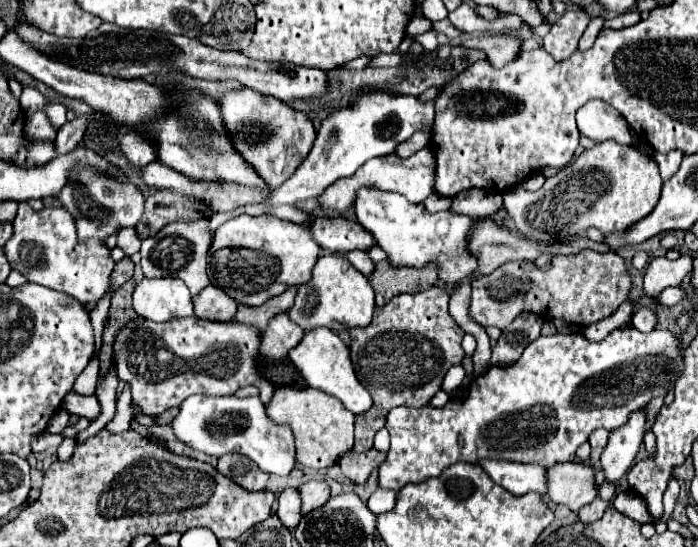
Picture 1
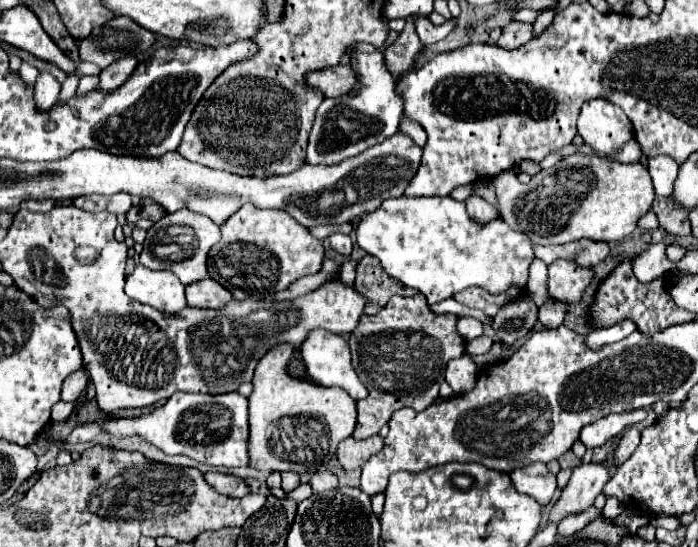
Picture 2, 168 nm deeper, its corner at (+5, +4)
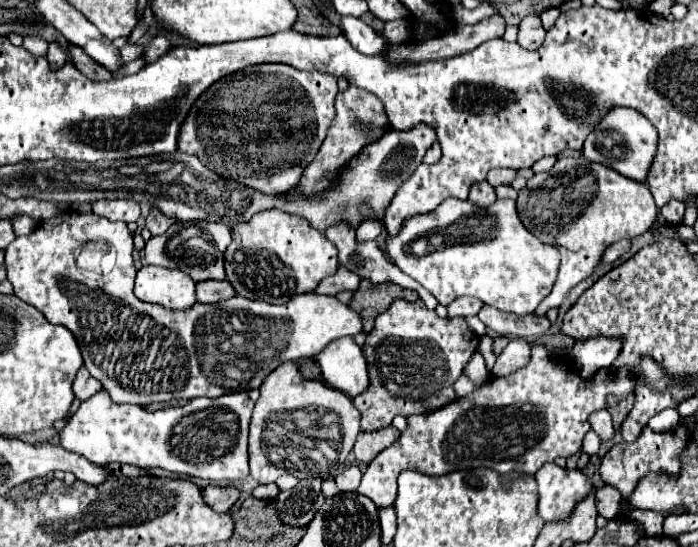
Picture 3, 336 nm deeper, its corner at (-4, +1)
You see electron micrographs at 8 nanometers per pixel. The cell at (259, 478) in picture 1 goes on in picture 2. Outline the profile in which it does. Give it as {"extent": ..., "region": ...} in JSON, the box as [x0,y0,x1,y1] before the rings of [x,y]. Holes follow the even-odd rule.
{"extent":[205,472,251,498],"region":[[[207,472],[207,474],[205,474],[205,480],[207,480],[217,492],[221,492],[221,494],[225,494],[225,496],[239,496],[239,498],[241,498],[241,496],[245,496],[245,494],[251,492],[249,484],[247,484],[243,478],[235,476],[235,474]]]}

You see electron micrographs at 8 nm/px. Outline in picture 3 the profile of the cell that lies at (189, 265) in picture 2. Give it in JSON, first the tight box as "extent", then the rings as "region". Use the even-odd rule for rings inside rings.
{"extent":[144,223,230,283],"region":[[[176,223],[164,235],[152,237],[146,243],[144,259],[148,265],[160,265],[168,269],[180,269],[188,273],[196,283],[208,279],[224,279],[224,251],[230,245],[230,227],[224,223]]]}

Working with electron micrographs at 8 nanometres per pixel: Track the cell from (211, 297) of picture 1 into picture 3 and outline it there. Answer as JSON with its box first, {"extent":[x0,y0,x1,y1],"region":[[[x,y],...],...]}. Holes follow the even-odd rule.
{"extent":[196,281,234,303],"region":[[[202,281],[196,283],[196,301],[200,303],[218,303],[234,297],[234,289],[226,281]]]}

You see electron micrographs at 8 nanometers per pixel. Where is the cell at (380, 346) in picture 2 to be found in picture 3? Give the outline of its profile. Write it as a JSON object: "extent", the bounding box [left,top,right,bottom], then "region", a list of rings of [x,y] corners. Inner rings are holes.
{"extent":[354,299,480,431],"region":[[[396,299],[382,315],[376,317],[374,329],[366,335],[364,357],[368,361],[370,387],[354,401],[362,413],[362,429],[376,431],[388,427],[396,415],[430,413],[456,399],[454,381],[462,375],[464,365],[478,349],[480,337],[462,317],[440,319],[422,299],[408,303]]]}

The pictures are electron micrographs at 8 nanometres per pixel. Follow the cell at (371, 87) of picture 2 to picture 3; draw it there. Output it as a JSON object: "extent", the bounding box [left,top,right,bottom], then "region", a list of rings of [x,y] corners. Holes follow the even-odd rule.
{"extent":[340,15,386,55],"region":[[[352,15],[340,17],[340,27],[344,31],[344,37],[350,41],[350,45],[364,53],[364,55],[378,55],[384,51],[386,41],[380,33],[376,33],[370,25],[366,25],[362,19]]]}

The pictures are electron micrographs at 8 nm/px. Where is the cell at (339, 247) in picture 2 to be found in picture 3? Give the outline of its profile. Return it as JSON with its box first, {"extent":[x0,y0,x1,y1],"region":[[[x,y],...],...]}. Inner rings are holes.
{"extent":[326,223,438,309],"region":[[[336,223],[334,227],[328,227],[328,229],[326,229],[326,237],[338,247],[338,259],[340,259],[340,263],[342,263],[346,269],[350,269],[352,273],[356,273],[358,277],[370,279],[372,283],[392,281],[392,283],[396,283],[396,285],[400,285],[400,287],[404,287],[404,289],[414,289],[414,291],[420,295],[420,299],[422,299],[430,309],[436,309],[438,301],[436,301],[420,283],[416,283],[412,277],[408,277],[406,273],[402,273],[402,271],[388,259],[386,251],[384,251],[376,241],[358,241],[358,239],[356,239],[356,229],[350,227],[348,223]]]}

